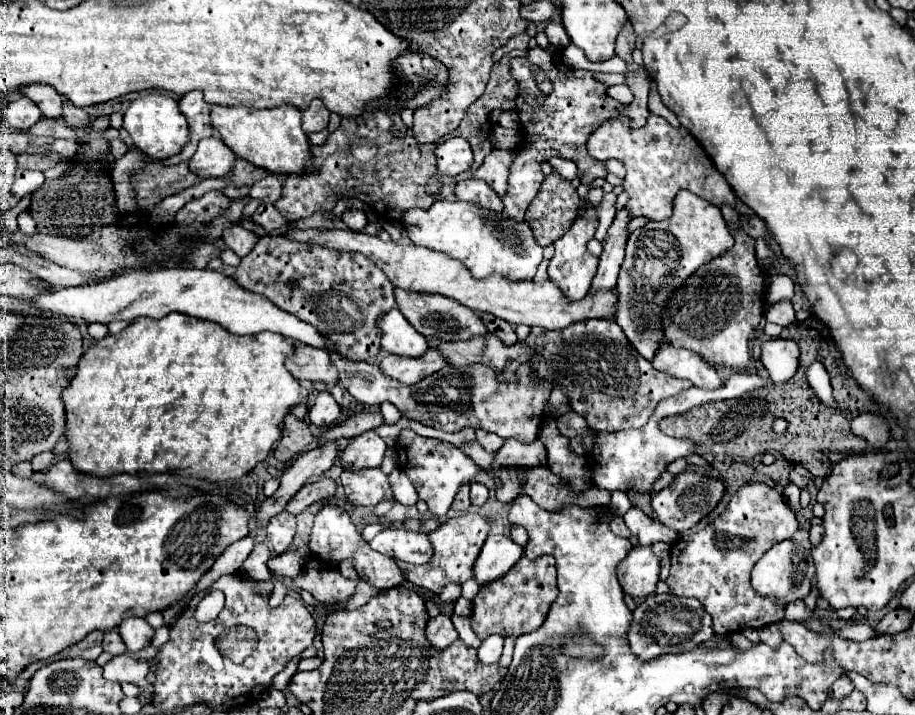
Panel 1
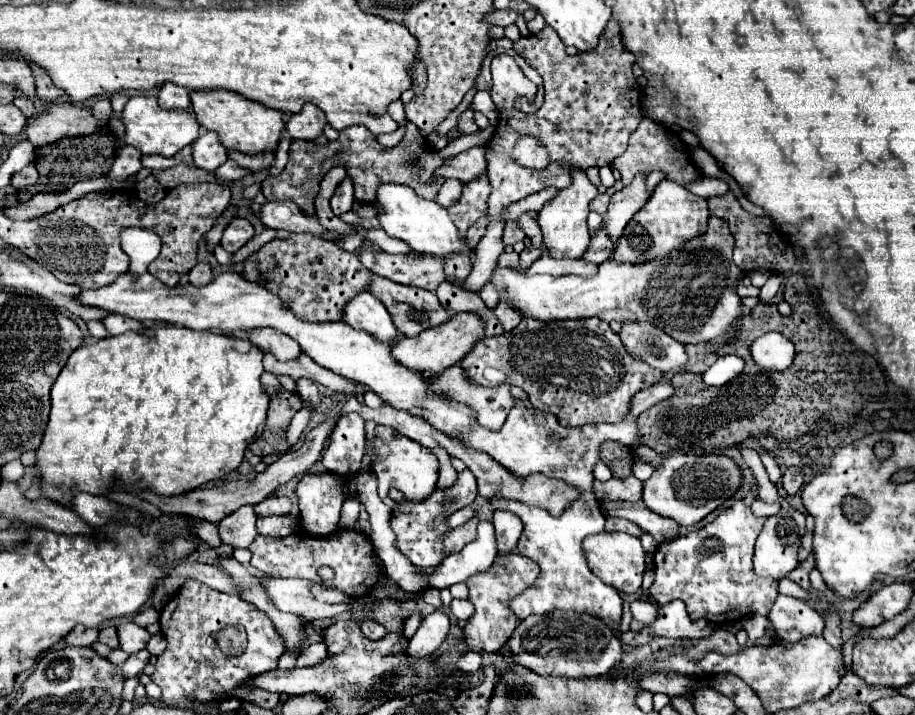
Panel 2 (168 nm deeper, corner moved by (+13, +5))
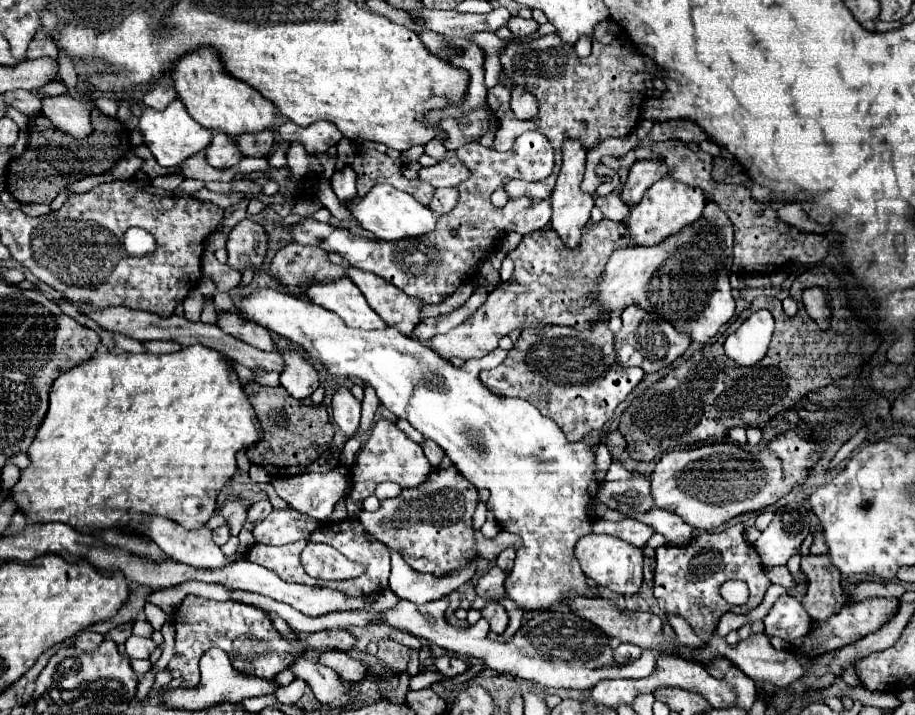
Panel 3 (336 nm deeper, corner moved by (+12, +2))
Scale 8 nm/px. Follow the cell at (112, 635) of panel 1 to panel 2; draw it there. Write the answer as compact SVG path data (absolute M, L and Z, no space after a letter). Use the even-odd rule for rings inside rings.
M104 626L104 628L100 628L98 642L108 644L110 648L118 648L118 636L116 636L116 628L114 628L114 626Z

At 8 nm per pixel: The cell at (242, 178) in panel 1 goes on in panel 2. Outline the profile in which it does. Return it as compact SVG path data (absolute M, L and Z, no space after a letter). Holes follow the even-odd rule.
M230 150L228 152L228 158L234 160L238 166L242 168L248 168L250 172L260 172L260 170L268 170L274 162L274 154L272 152L264 152L264 154L258 154L258 156L248 156L248 154L242 154L242 152L236 152L236 150Z

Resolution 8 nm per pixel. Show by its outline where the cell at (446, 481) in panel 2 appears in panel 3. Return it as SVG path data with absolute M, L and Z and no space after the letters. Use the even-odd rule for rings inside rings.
M425 439L423 443L421 443L421 447L423 447L423 453L425 453L425 457L429 459L429 463L431 463L431 467L439 467L439 461L443 459L443 449L439 447L439 445L435 445L431 439Z

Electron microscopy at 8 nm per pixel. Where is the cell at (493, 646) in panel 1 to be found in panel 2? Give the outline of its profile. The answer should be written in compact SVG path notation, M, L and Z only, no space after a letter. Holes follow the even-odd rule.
M474 650L462 654L460 660L456 662L456 670L468 672L468 674L472 674L472 672L476 672L480 668L482 668L482 654L480 652L474 652Z

